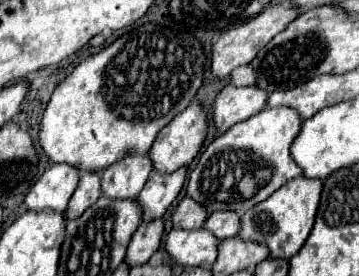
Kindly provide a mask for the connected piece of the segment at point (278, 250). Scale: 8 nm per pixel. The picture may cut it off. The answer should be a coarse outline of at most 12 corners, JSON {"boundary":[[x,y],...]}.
{"boundary":[[296,177],[244,213],[238,235],[290,259],[312,231],[322,181]]}

